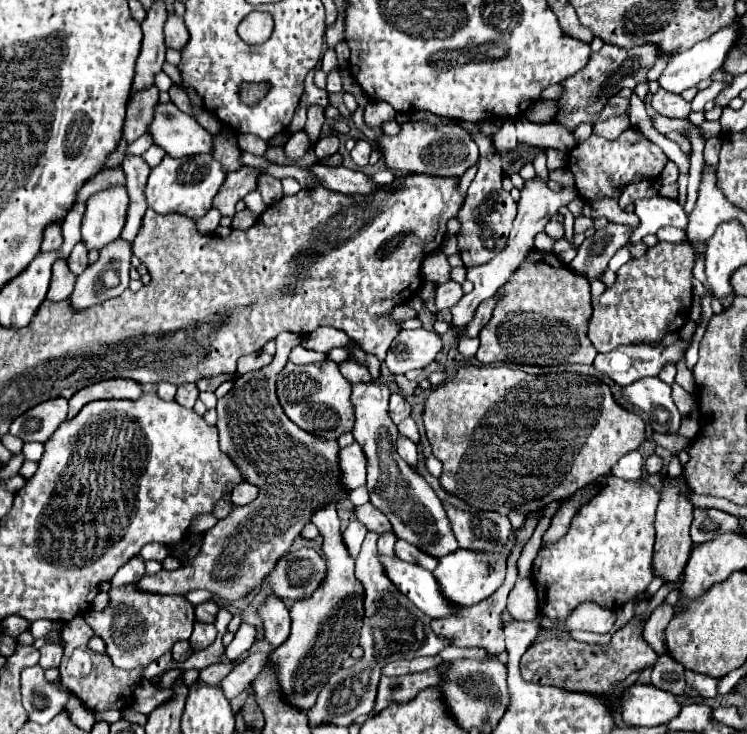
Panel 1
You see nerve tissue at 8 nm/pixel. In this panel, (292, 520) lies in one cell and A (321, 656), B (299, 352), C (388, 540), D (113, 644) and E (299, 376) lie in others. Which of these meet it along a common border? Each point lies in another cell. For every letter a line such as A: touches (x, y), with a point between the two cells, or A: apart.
A: touches (320, 508)
B: touches (291, 350)
C: apart
D: touches (158, 593)
E: touches (287, 415)

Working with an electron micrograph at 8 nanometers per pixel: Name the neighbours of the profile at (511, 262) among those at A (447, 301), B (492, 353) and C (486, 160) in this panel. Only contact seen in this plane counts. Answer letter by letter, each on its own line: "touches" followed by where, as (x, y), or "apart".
A: touches (456, 302)
B: touches (515, 271)
C: touches (505, 245)

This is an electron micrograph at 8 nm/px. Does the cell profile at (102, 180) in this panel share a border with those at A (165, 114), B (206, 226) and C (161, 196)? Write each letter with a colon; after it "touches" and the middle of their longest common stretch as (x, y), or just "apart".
A: apart
B: apart
C: apart

